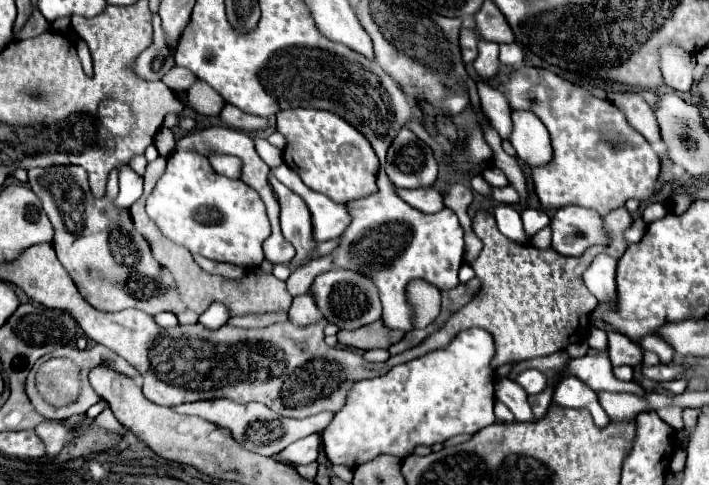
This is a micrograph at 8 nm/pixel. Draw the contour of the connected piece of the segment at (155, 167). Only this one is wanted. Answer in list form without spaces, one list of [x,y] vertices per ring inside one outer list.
[[[158,157],[156,161],[148,163],[148,167],[146,167],[146,171],[143,175],[142,199],[132,205],[132,219],[134,219],[136,231],[142,233],[142,235],[150,241],[152,253],[154,253],[154,257],[158,259],[158,263],[160,263],[160,265],[166,265],[166,267],[172,271],[182,301],[184,301],[190,309],[194,309],[196,313],[204,313],[204,311],[208,309],[208,305],[214,303],[214,301],[226,303],[228,309],[230,309],[230,315],[270,313],[270,311],[286,311],[286,309],[290,309],[292,297],[290,297],[290,293],[286,291],[286,283],[280,281],[280,279],[276,279],[274,275],[268,275],[268,273],[264,273],[262,269],[250,269],[250,271],[246,273],[246,277],[240,279],[240,281],[230,281],[230,279],[224,279],[224,277],[218,277],[218,275],[210,275],[210,273],[206,273],[206,271],[192,259],[190,251],[186,251],[184,247],[176,245],[176,243],[170,241],[166,235],[162,235],[162,231],[158,229],[158,225],[146,215],[144,203],[146,203],[148,195],[152,193],[156,181],[162,177],[164,169],[166,169],[166,157]]]

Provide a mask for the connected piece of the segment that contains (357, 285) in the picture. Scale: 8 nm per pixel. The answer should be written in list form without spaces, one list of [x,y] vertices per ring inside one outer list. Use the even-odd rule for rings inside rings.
[[[332,269],[330,273],[322,273],[316,277],[316,281],[312,283],[312,291],[316,293],[320,313],[330,323],[336,323],[340,329],[358,329],[382,317],[378,289],[374,289],[374,281],[370,281],[370,277],[362,273],[354,273],[348,269]]]

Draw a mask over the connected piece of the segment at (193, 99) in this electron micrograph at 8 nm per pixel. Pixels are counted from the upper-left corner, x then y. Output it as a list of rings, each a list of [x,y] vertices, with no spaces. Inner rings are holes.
[[[199,79],[188,89],[187,100],[196,113],[207,116],[217,116],[225,105],[221,95]]]

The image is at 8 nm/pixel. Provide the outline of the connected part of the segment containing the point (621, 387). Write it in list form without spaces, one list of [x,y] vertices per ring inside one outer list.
[[[592,327],[588,345],[596,349],[594,355],[584,355],[578,359],[570,359],[568,369],[562,375],[574,375],[588,383],[594,391],[626,391],[634,395],[646,395],[646,391],[638,383],[618,381],[612,373],[612,363],[608,359],[608,339],[602,329]]]

